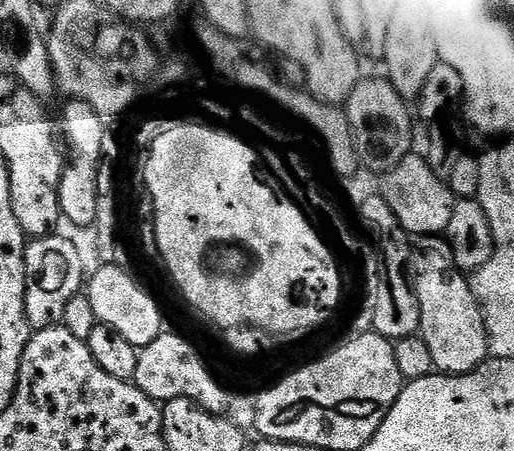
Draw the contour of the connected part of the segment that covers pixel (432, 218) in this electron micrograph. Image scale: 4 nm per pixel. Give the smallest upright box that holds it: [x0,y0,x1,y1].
[380,154,456,238]

